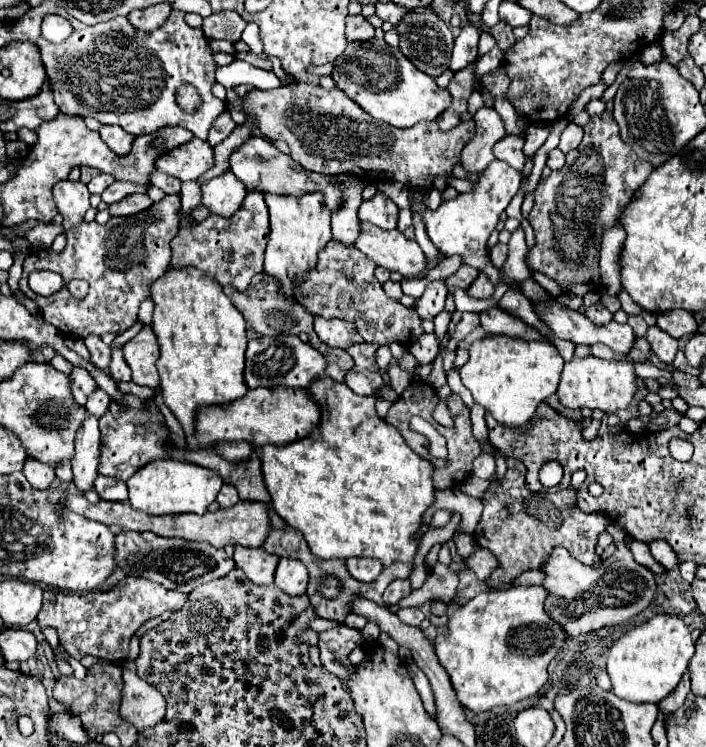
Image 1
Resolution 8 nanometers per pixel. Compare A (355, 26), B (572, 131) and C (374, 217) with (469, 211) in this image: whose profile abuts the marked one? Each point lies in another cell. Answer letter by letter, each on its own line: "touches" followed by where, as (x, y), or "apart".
A: apart
B: apart
C: apart

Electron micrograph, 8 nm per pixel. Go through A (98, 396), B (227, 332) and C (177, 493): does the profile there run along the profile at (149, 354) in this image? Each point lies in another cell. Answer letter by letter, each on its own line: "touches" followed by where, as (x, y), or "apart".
A: apart
B: touches (158, 356)
C: apart

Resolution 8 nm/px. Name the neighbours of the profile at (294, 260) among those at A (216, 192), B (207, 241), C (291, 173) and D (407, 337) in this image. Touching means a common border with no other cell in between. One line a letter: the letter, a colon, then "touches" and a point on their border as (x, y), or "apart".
A: apart
B: touches (269, 229)
C: touches (302, 196)
D: touches (316, 262)

